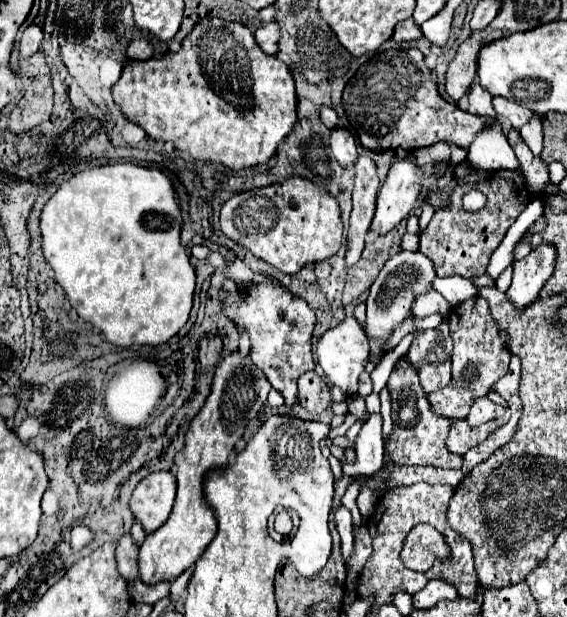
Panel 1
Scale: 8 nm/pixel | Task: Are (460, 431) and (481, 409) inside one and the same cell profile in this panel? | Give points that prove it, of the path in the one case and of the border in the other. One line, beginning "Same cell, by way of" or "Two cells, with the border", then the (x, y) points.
Two cells, with the border (466, 419), (467, 423), (469, 423), (470, 426), (479, 426), (482, 425), (484, 422), (495, 420), (498, 417), (502, 417)

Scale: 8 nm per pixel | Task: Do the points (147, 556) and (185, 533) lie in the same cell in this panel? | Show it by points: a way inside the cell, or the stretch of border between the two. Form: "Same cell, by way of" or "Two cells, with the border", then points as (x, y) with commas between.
Same cell, by way of (165, 533)

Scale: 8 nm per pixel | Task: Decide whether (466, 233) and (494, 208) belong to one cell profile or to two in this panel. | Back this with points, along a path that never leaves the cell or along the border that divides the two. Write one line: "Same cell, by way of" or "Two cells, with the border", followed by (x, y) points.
Same cell, by way of (472, 235), (477, 228), (491, 218)

